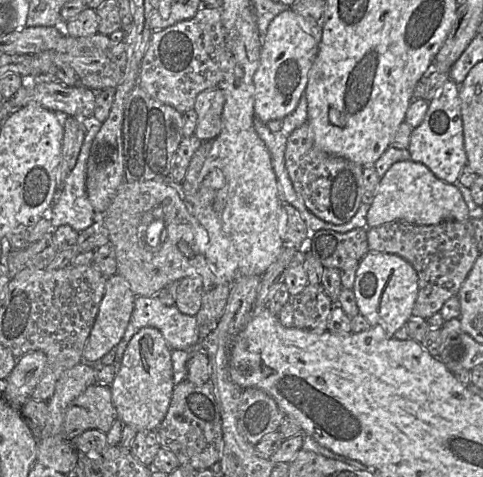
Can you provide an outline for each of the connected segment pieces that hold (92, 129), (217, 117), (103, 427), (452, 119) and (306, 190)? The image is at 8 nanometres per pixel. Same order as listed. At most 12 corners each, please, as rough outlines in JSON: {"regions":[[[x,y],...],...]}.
{"regions":[[[93,115],[76,164],[42,217],[79,233],[97,217],[86,192],[86,164],[102,123]],[[220,86],[196,97],[201,141],[214,140],[222,129],[225,94]],[[96,382],[66,409],[68,441],[118,419],[109,385]],[[451,79],[412,132],[411,160],[448,184],[467,165]],[[307,122],[285,166],[316,217],[342,225],[363,199],[364,166],[321,151]]]}

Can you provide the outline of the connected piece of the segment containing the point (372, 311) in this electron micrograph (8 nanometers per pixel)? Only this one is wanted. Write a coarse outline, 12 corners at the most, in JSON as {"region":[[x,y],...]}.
{"region":[[369,251],[352,289],[359,313],[391,338],[412,317],[418,275]]}

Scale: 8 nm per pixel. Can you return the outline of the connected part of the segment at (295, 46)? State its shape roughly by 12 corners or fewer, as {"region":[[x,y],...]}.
{"region":[[292,9],[271,21],[254,112],[282,120],[305,93],[319,43]]}

